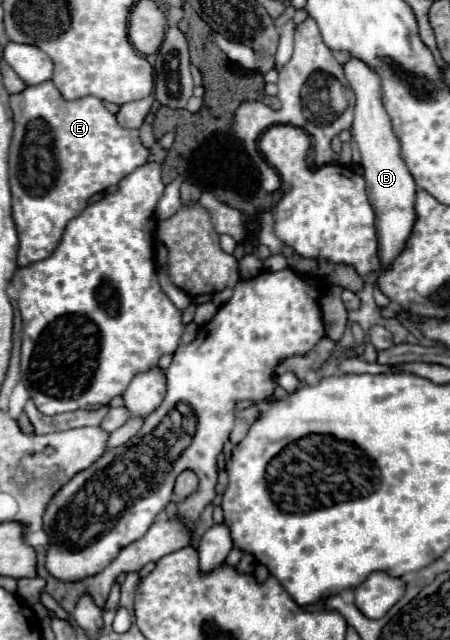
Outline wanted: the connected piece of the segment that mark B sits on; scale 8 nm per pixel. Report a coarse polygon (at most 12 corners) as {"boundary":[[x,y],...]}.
{"boundary":[[344,64],[352,140],[376,212],[378,256],[410,236],[416,182],[384,112],[380,76]]}

